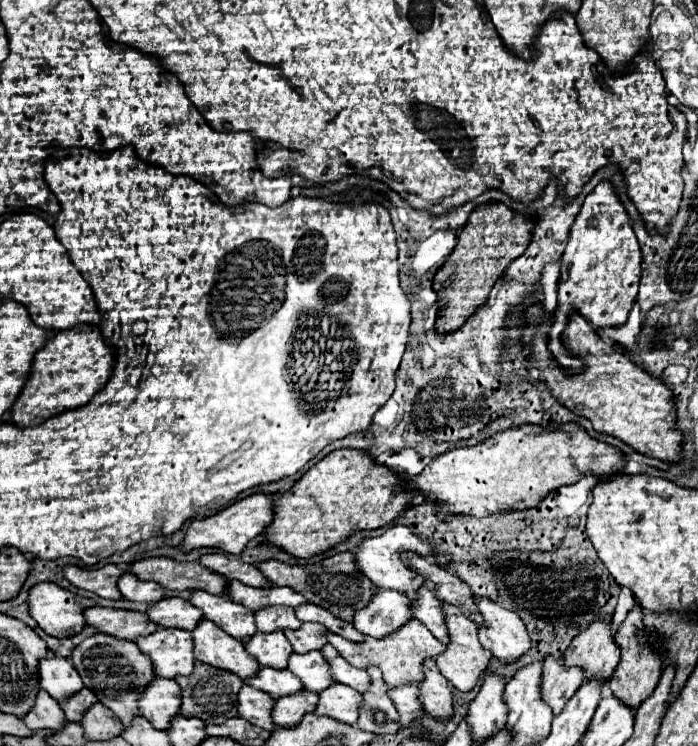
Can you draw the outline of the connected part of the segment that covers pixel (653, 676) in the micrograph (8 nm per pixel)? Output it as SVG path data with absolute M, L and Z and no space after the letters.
M636 606L626 620L622 622L622 626L616 632L616 644L620 648L620 664L614 670L612 678L610 678L610 690L618 700L624 700L624 704L628 704L630 708L638 708L638 704L644 702L644 698L648 698L658 680L660 680L660 666L662 666L662 656L652 648L652 644L648 644L648 636L644 632L644 624L642 624L642 608Z

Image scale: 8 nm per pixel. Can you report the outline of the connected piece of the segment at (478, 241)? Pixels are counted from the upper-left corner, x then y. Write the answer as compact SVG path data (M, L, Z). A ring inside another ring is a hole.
M476 208L458 236L458 244L446 264L434 276L434 292L438 294L438 316L434 330L448 334L464 326L464 322L486 304L496 280L506 266L522 256L530 244L534 220L512 212L510 208Z

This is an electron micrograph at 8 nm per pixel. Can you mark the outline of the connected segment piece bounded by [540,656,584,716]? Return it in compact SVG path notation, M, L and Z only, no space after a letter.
M548 656L542 668L542 696L552 708L554 716L562 712L564 704L572 698L572 692L584 682L584 672L580 668L566 668L562 660Z

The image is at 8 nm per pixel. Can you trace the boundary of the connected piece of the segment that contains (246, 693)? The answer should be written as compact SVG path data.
M242 686L240 694L240 708L238 708L238 716L252 722L254 726L260 726L264 730L272 730L276 724L272 720L272 696L268 696L268 692L256 690L252 686Z

